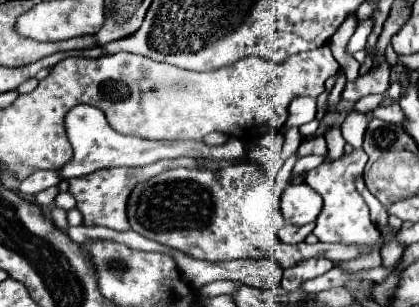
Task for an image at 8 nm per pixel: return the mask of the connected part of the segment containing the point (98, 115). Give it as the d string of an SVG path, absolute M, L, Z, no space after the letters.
M91 105L73 107L65 117L65 127L67 131L71 131L73 159L59 169L63 179L83 177L105 167L141 167L141 165L155 163L159 159L175 159L175 157L195 157L195 159L207 157L213 161L241 161L247 157L247 145L249 145L235 137L229 137L229 141L223 145L211 147L201 141L151 141L151 139L141 139L135 135L119 135L107 123L105 115L97 107L91 107Z

